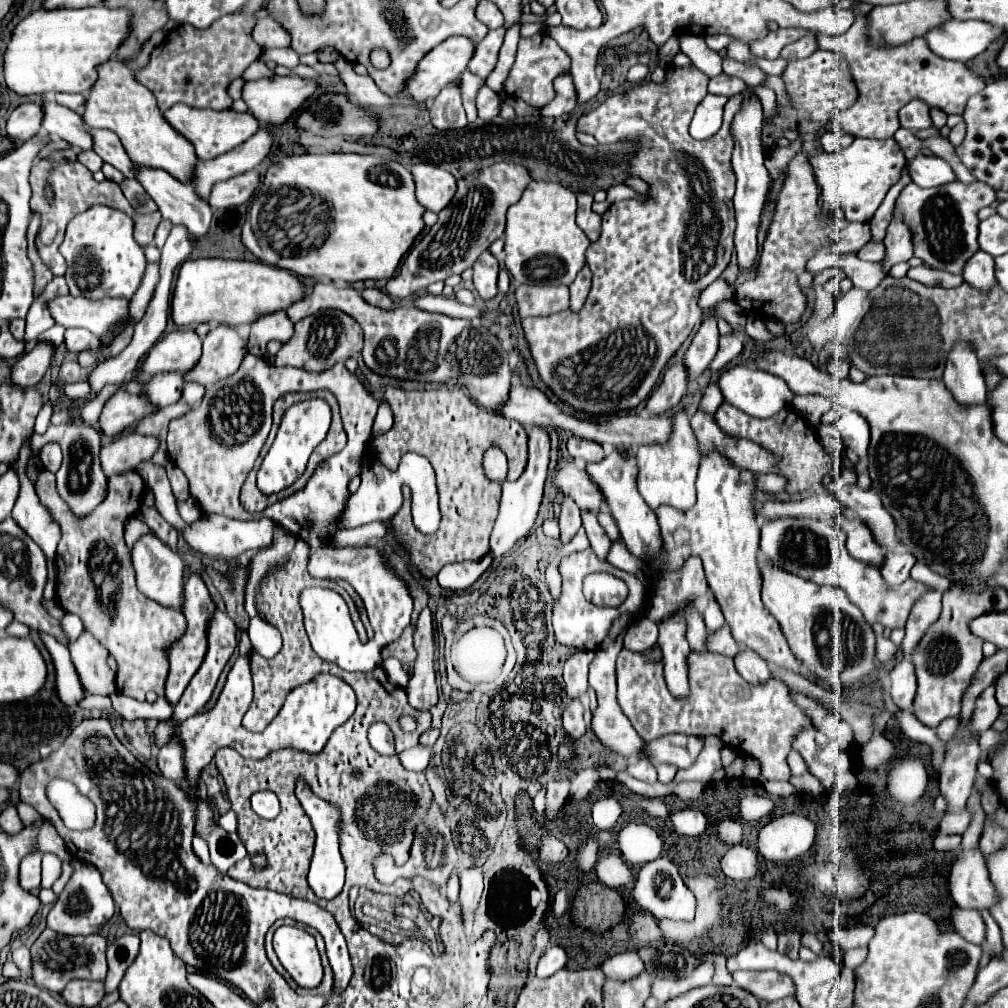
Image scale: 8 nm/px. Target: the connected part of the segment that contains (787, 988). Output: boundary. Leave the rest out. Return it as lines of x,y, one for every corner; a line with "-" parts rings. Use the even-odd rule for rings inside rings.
748,970
736,972
734,980
748,992
754,992
764,1002
772,1002
784,998
788,994
796,994
794,982
788,974
780,974
776,970

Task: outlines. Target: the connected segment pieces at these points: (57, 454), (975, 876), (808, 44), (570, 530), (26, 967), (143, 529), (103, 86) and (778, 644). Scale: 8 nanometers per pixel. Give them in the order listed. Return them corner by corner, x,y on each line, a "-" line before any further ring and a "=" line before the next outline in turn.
46,444
46,446
40,450
38,458
40,458
42,466
44,466
46,470
50,470
50,472
56,472
56,470
60,468
60,464
62,464
62,452
60,452
58,444
=
960,850
948,882
950,894
960,908
990,910
998,902
998,892
990,882
986,858
980,850
=
810,32
810,36
804,36
804,38
800,38
800,40
792,42
792,44
788,44
788,46
784,46
782,52
780,52
780,56
786,58
786,60
798,60
798,58
810,56
812,52
818,50
818,44
816,44
816,40
814,40
816,34
818,34
818,32
=
572,498
562,500
562,512
560,512
558,524
560,524
560,542
562,542
562,546
566,546
582,526
580,508
574,504
=
26,946
12,950
12,960
24,974
30,974
30,950
=
130,518
128,522
126,522
126,534
124,534
124,538
126,538
126,544
132,548
134,546
134,542
138,542
138,538
142,538
142,536
146,536
146,534
154,534
142,520
138,520
138,518
=
114,56
98,68
98,80
86,100
84,122
90,128
106,128
116,132
128,156
136,164
166,170
176,180
192,184
194,164
200,162
200,158
194,152
194,146
166,122
166,118
160,114
156,106
154,94
134,78
134,72
128,62
120,62
=
710,450
702,456
698,472
698,500
688,512
678,511
670,506
660,506
656,510
662,552
658,554
658,566
662,570
678,570
682,564
698,556
708,580
708,586
722,608
722,614
730,626
734,640
740,646
754,650
766,662
782,666
786,670
798,672
800,662
794,658
786,646
786,638
780,632
778,622
766,610
760,598
762,578
758,564
758,542
760,542
760,520
756,506
756,486
758,474
748,472
732,464
730,458
718,450

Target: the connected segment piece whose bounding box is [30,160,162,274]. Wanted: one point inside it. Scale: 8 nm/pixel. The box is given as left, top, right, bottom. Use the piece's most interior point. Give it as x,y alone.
75,190

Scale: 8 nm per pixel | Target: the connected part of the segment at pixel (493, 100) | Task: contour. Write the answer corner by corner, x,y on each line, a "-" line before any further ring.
484,84
484,86
478,90
478,96
476,96
476,108
478,108
478,118
484,118
484,120
496,118
498,112
500,112
498,94

